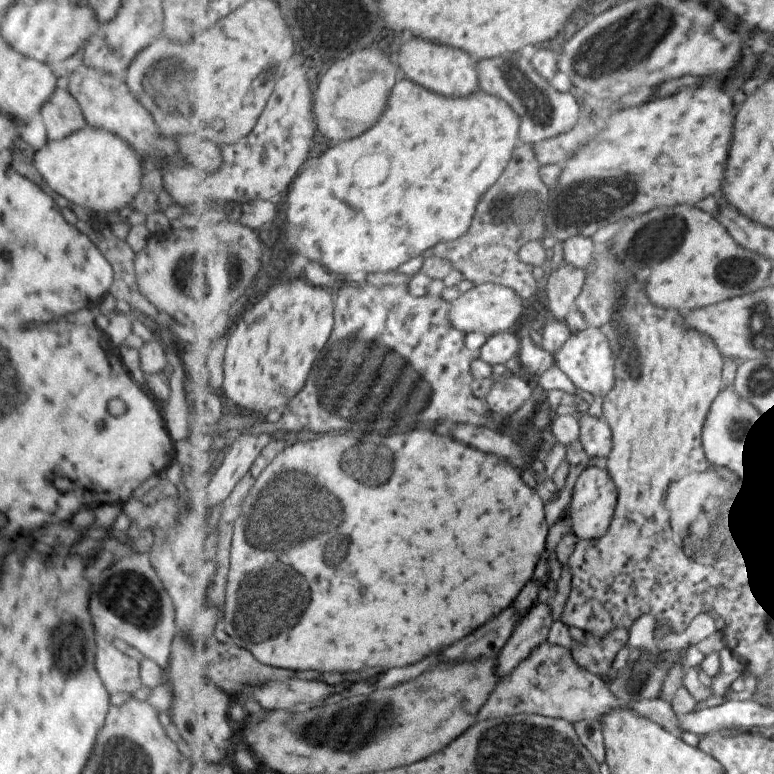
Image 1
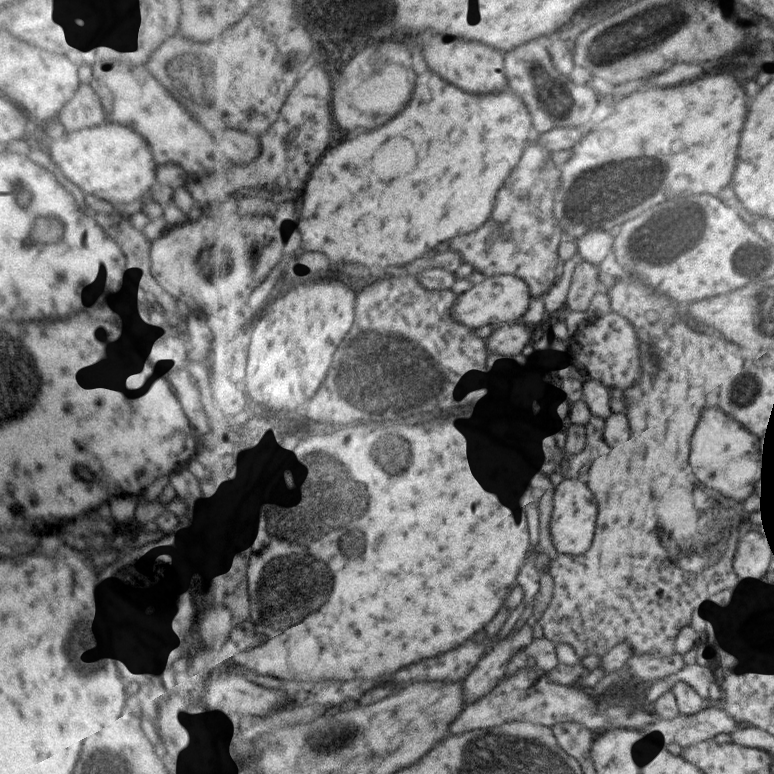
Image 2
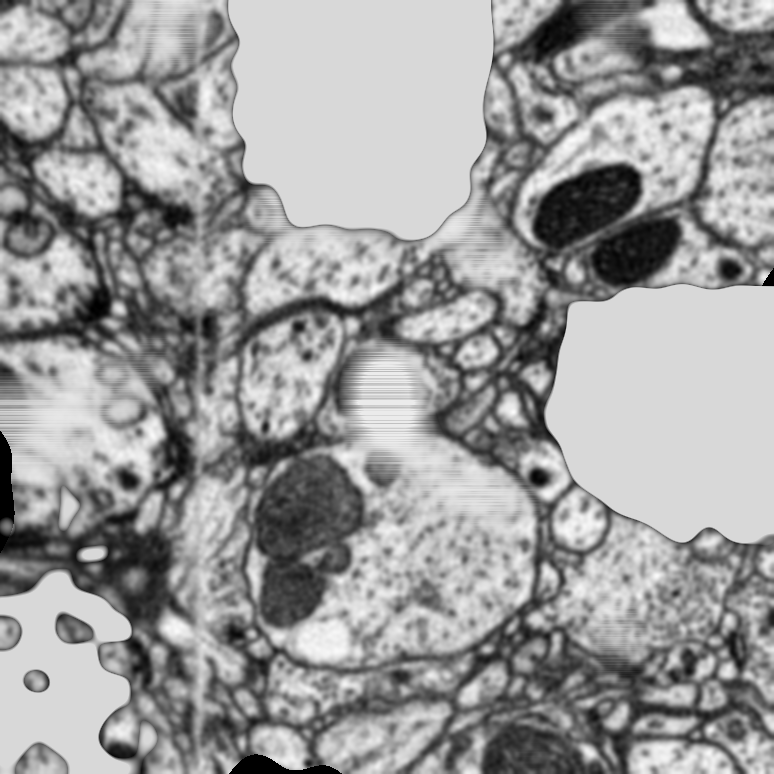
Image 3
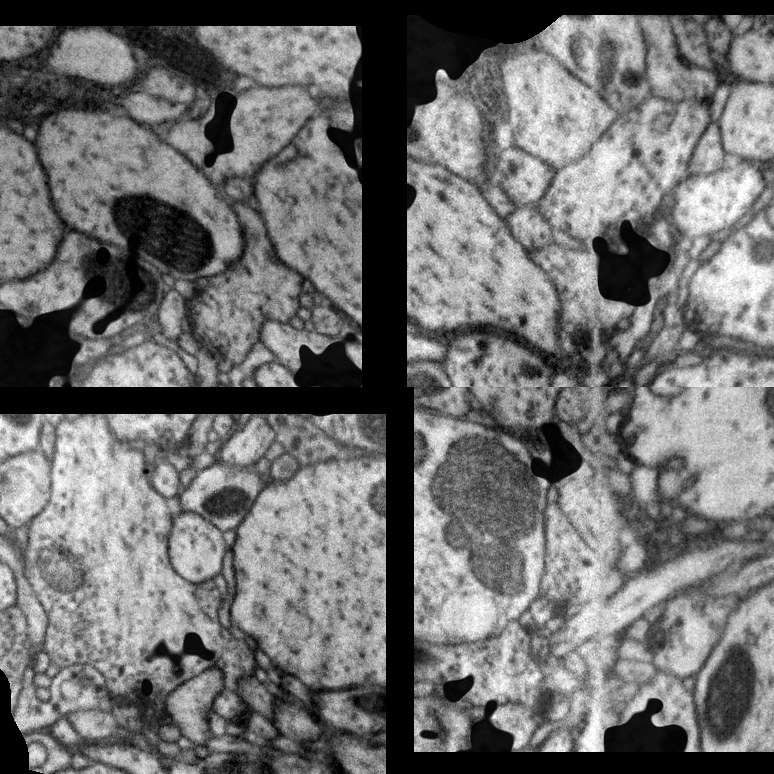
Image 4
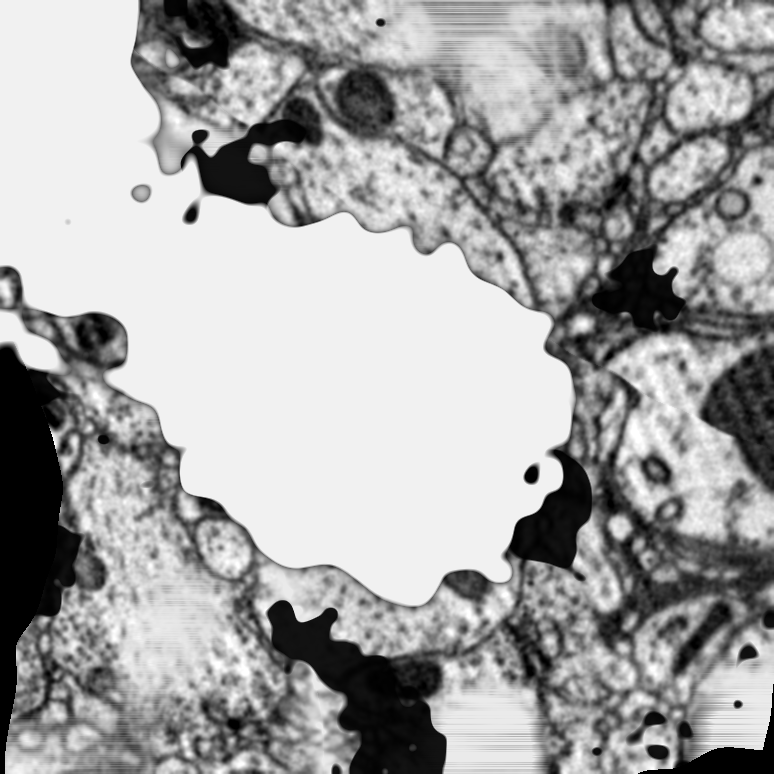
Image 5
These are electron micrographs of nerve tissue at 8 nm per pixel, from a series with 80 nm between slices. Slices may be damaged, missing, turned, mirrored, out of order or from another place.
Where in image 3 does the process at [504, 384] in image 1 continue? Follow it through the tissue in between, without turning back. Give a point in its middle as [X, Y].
[509, 408]

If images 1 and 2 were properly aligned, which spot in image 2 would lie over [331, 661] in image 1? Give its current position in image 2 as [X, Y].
[313, 672]

